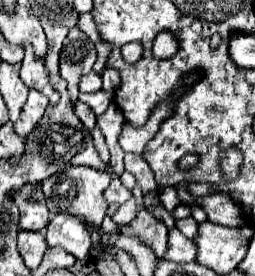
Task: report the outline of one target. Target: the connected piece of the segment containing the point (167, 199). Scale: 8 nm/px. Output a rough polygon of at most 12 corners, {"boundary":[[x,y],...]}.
{"boundary":[[174,187],[160,191],[160,201],[166,211],[172,211],[178,203]]}

